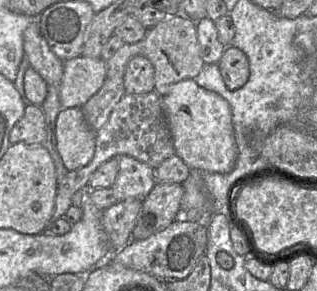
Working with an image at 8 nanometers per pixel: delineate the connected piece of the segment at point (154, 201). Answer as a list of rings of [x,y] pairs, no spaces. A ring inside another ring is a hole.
[[[156,182],[142,202],[131,241],[144,240],[177,221],[183,192],[180,183]]]

